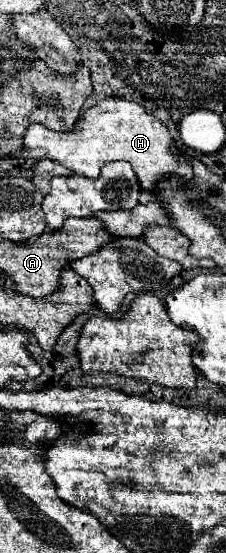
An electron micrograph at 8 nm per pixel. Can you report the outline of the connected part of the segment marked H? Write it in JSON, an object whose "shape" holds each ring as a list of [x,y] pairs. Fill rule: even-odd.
{"shape":[[[104,99],[96,107],[82,113],[82,119],[70,133],[58,133],[38,125],[30,125],[24,135],[24,147],[46,149],[46,157],[72,169],[78,175],[98,177],[100,169],[112,161],[128,161],[146,193],[160,191],[158,183],[178,177],[186,183],[194,179],[190,161],[176,147],[168,127],[148,113],[140,103],[126,99]]]}

